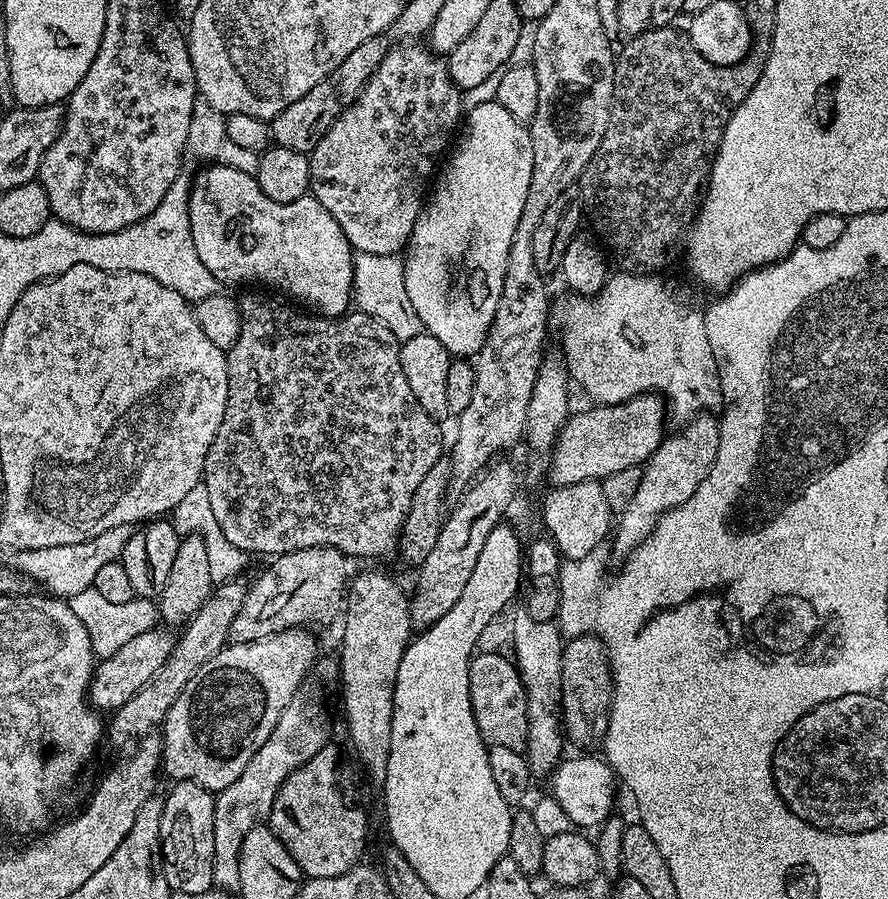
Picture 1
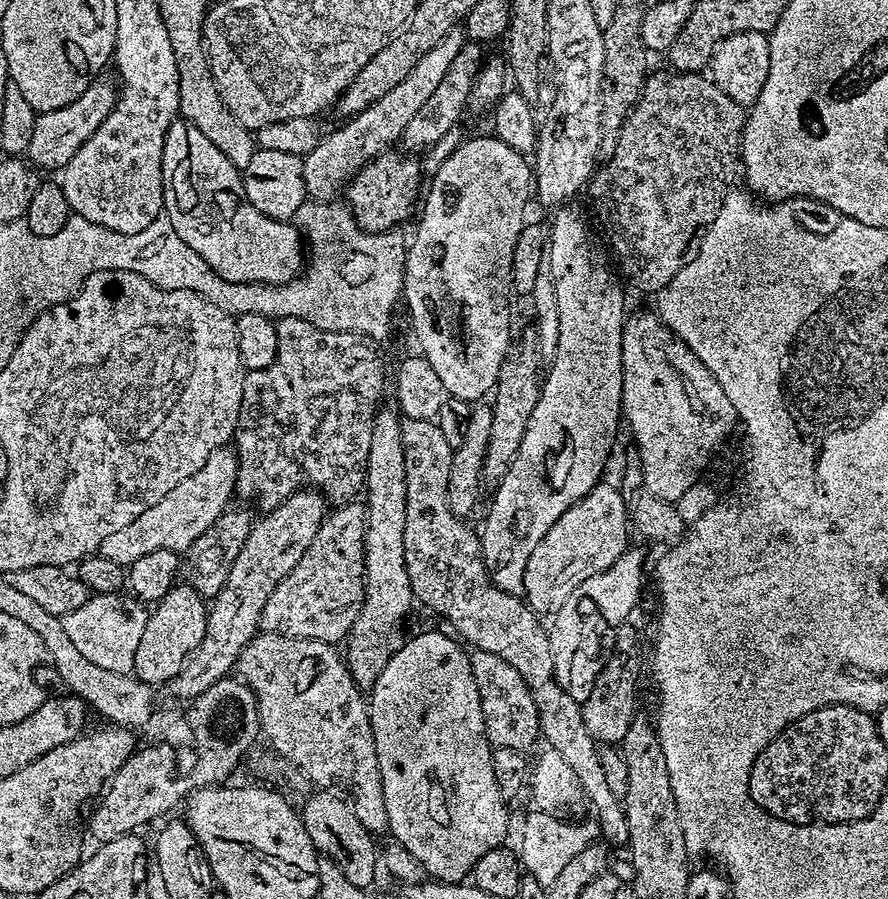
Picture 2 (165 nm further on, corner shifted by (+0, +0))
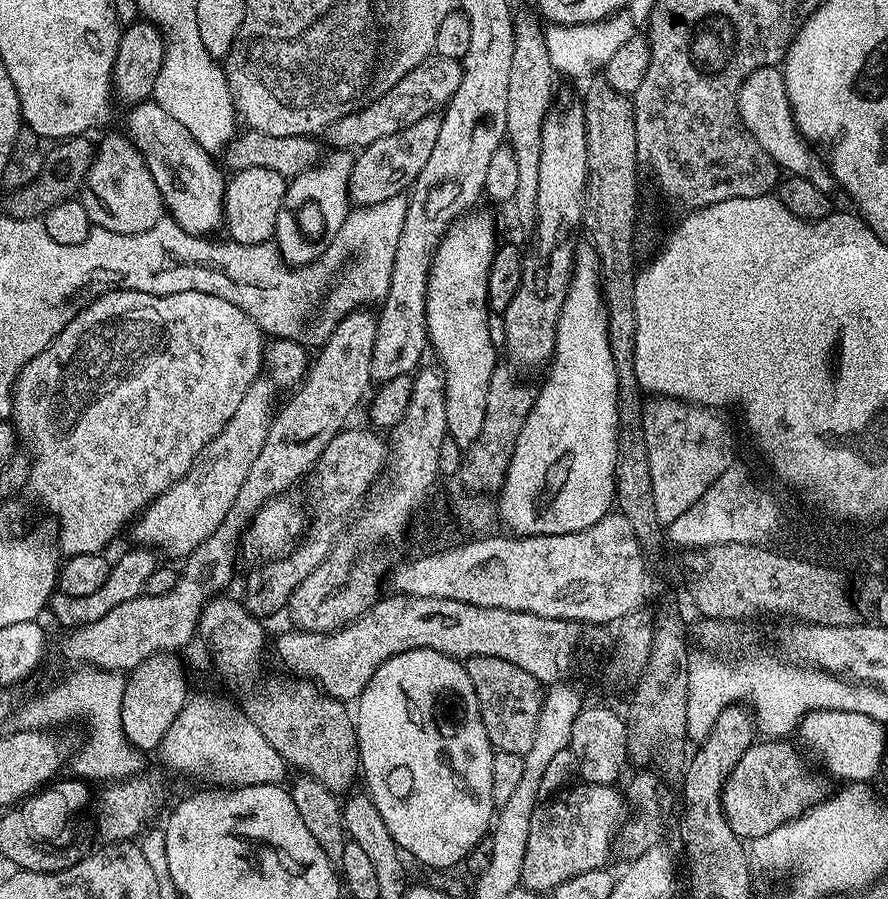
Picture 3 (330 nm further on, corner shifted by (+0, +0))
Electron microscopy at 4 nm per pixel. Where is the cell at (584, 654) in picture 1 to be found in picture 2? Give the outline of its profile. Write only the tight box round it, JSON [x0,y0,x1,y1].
[582,622,640,746]

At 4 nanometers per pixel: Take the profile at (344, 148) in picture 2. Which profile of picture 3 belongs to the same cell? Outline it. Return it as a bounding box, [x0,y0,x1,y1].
[273,150,355,267]

